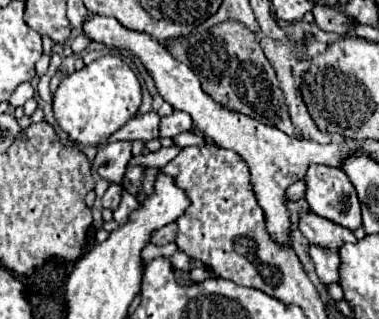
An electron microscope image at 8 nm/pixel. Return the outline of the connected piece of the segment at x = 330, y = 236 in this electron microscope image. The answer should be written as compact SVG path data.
M307 213L301 219L299 229L309 241L315 241L315 245L323 245L323 249L339 249L339 245L357 241L349 229L335 225L315 213Z

